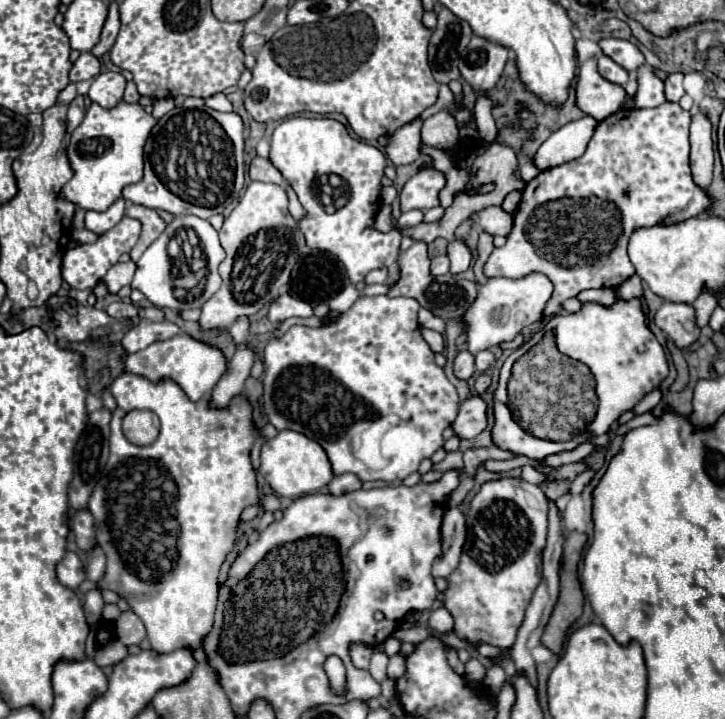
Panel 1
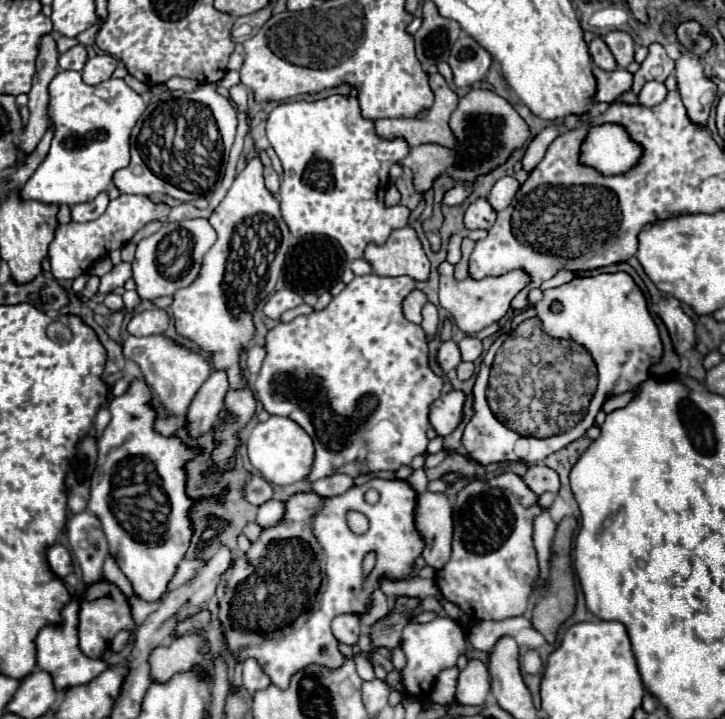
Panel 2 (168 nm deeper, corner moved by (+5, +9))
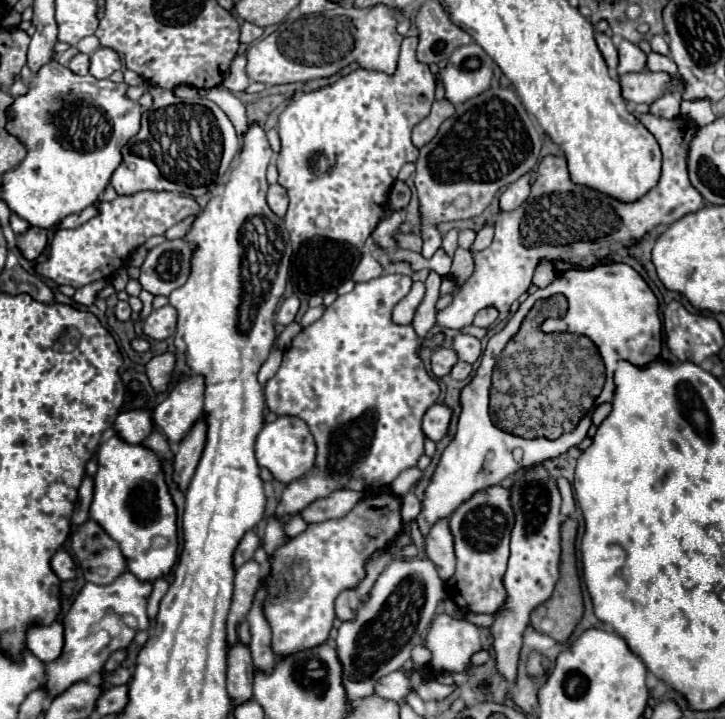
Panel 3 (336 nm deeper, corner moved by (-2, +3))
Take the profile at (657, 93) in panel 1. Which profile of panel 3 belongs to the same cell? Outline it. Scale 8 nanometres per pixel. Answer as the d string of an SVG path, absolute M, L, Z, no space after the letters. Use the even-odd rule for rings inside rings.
M674 93L660 97L658 101L650 105L650 113L664 117L664 119L676 119L680 115L680 97Z

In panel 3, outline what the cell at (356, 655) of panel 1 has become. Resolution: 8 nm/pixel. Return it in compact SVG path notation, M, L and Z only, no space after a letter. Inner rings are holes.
M344 589L338 597L336 597L336 617L340 621L346 621L346 619L352 619L354 617L354 611L358 609L360 605L360 599L356 595L356 589Z

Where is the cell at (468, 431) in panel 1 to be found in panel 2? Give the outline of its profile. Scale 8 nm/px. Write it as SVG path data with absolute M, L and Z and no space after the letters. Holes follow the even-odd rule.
M451 391L451 393L439 397L431 405L431 413L429 413L431 427L443 437L453 433L463 419L463 405L465 405L463 391Z

